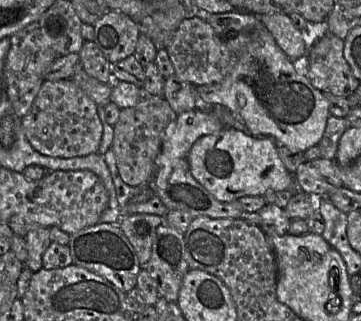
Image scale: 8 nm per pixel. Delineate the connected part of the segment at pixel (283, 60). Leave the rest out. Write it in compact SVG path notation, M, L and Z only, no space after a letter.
M262 24L255 38L238 54L238 59L220 83L195 85L198 107L226 108L254 133L272 137L276 145L304 153L321 141L330 117L329 103L307 77L308 56L292 61Z

